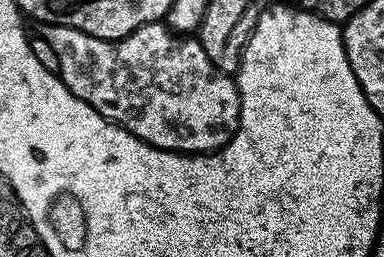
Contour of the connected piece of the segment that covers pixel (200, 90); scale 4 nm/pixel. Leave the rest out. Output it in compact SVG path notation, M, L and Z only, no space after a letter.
M167 22L147 23L138 29L131 31L125 39L99 39L90 33L82 33L73 27L58 25L57 23L45 23L39 28L39 38L42 38L50 44L50 49L58 57L59 76L64 80L64 84L86 105L90 105L98 113L102 113L104 119L109 119L112 123L117 123L120 127L126 128L134 137L149 143L151 147L157 147L163 151L177 151L180 155L207 155L209 151L218 151L225 147L234 137L234 133L240 127L240 91L236 88L236 80L231 74L214 65L210 57L206 57L206 49L202 49L199 38L185 37L177 33L168 26Z

